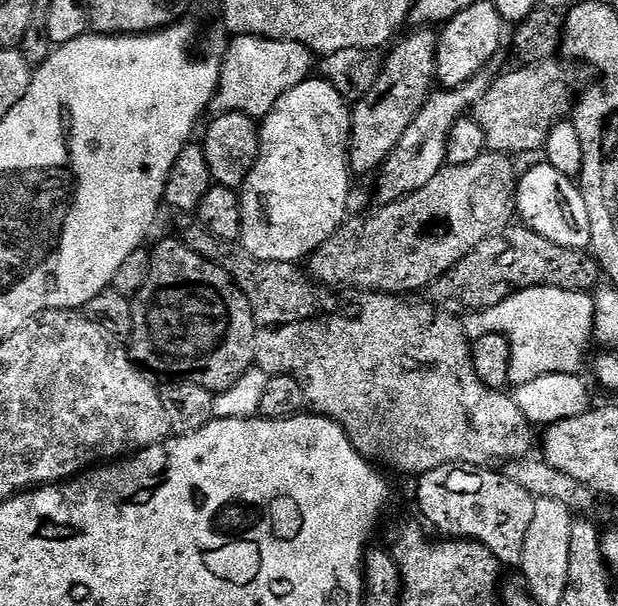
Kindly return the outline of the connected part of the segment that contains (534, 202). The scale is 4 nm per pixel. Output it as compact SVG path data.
M540 162L520 175L516 183L516 213L526 227L555 245L579 251L591 245L592 230L584 196L572 177L554 170L551 164Z

